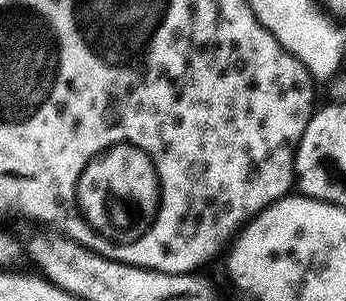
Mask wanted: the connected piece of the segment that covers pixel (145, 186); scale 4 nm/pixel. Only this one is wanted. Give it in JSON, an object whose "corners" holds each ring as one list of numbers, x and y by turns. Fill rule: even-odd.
{"corners":[[120,148,86,172,86,176,80,182,80,197,77,201,86,206,94,202,90,214,96,218,96,228,104,228,104,234,110,234,112,228,118,224,132,224,134,220,140,220,144,210,148,210,150,216,154,198,156,198,156,182,152,178,152,168,148,166,146,158,130,148],[117,198,118,210,114,207]]}

